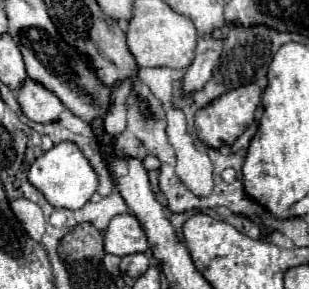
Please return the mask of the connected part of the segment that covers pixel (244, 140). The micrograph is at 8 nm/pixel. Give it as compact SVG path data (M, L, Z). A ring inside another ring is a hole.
M254 121L236 141L234 141L234 145L232 145L232 153L234 151L238 151L238 149L244 149L244 147L248 147L250 145L250 141L252 141L252 137L254 137L254 133L256 133L256 129L258 129L258 121Z

